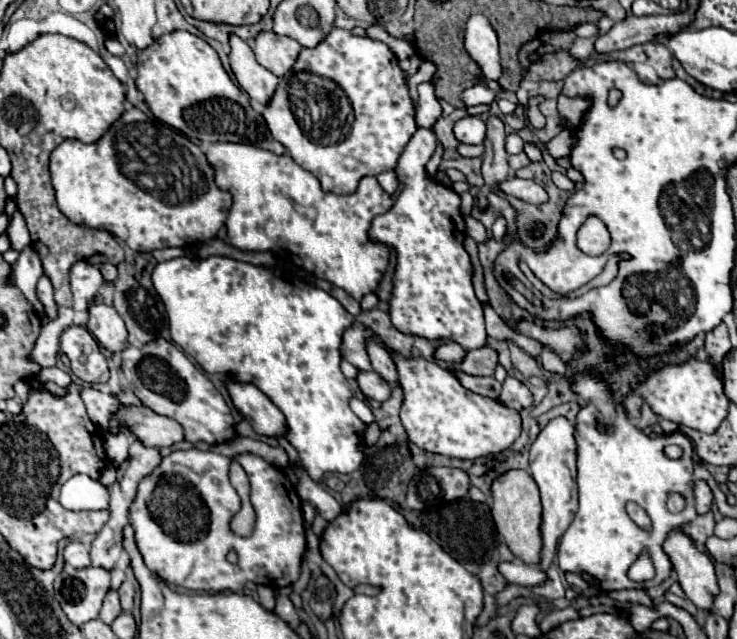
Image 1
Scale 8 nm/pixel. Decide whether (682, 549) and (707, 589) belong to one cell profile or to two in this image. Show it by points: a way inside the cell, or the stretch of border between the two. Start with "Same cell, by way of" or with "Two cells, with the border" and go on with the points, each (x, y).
Same cell, by way of (703, 568)

